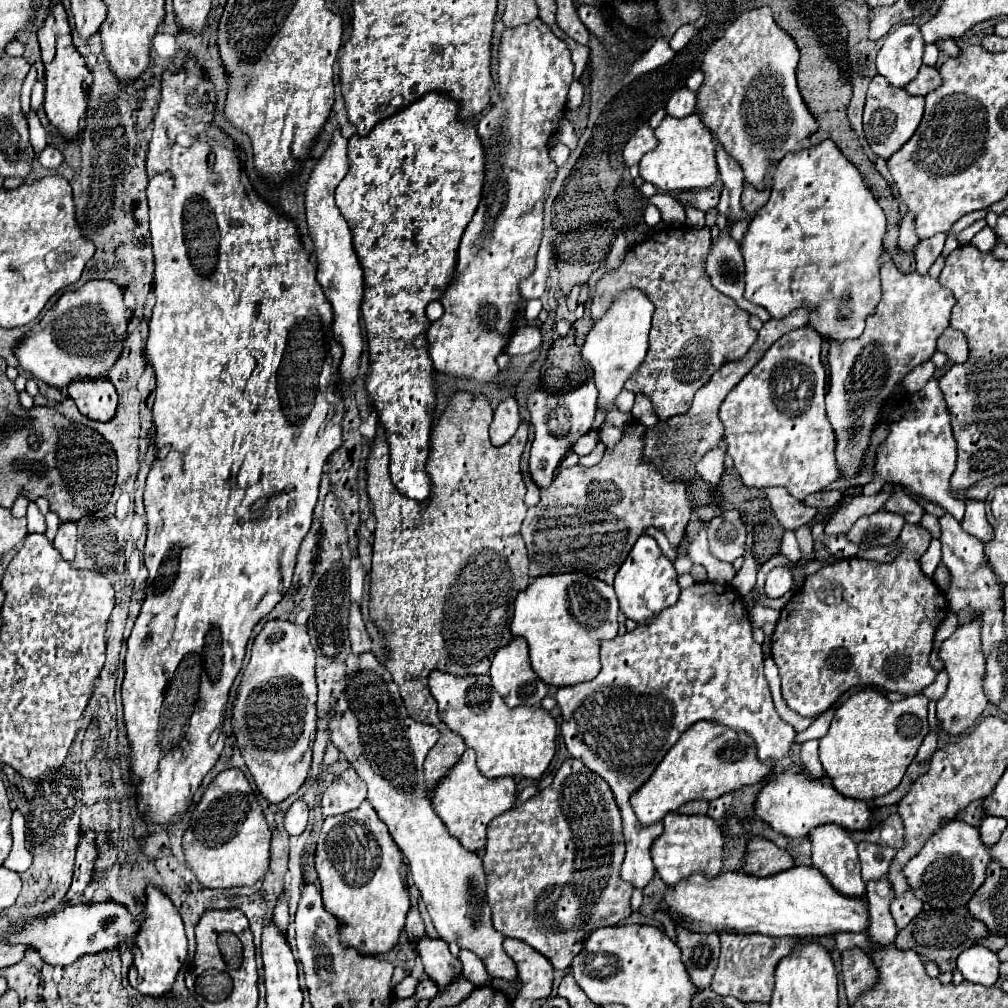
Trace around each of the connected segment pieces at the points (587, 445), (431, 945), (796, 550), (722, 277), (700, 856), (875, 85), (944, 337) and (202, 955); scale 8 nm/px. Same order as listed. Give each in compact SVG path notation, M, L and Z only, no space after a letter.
M588 431L586 435L582 435L574 445L572 445L572 451L576 453L576 455L588 455L592 449L594 449L594 445L598 443L598 431Z
M424 933L422 937L410 937L408 935L408 943L420 955L428 977L438 983L440 991L450 983L452 977L456 977L462 971L460 959L452 957L452 953L448 951L448 943L446 941L430 939Z
M786 531L786 533L784 533L782 545L780 545L780 555L784 555L790 563L798 563L798 561L802 559L800 547L798 547L796 537L794 537L794 531Z
M732 221L726 225L726 229L720 231L718 239L712 243L712 249L704 259L706 277L720 293L732 297L740 309L748 311L750 315L758 315L760 321L766 323L770 319L768 311L760 305L750 303L742 295L744 293L744 259L740 253L740 243L736 243L730 237L730 227L732 227Z
M670 813L664 817L664 833L654 841L652 847L652 861L662 877L662 881L672 887L684 877L706 869L712 875L722 871L724 861L724 831L722 827L708 815L678 815Z
M876 75L870 81L866 107L864 107L864 133L870 149L878 157L882 159L892 157L914 135L922 115L924 115L924 97L912 97L904 89L890 87L886 79L882 79L882 75Z
M948 327L938 339L938 351L946 353L954 363L964 363L968 359L968 341L960 331Z
M210 909L206 911L196 925L196 955L194 967L196 973L206 969L226 969L222 955L218 955L218 931L234 931L242 939L252 939L252 931L246 931L248 923L242 923L240 909Z

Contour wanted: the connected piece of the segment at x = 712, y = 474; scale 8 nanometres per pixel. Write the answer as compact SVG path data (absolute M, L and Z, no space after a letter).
M722 439L718 443L718 447L712 447L712 451L700 459L700 463L696 465L696 471L698 471L698 475L704 481L708 481L712 485L718 485L718 481L720 481L720 477L724 473L724 457L726 457L726 451L728 451L726 449L726 441Z

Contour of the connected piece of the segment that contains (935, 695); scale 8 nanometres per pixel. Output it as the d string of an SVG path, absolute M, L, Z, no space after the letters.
M942 669L942 671L936 675L934 683L930 683L926 689L923 689L922 694L926 695L928 699L938 701L938 699L946 693L946 687L948 687L948 675L946 675L946 671Z

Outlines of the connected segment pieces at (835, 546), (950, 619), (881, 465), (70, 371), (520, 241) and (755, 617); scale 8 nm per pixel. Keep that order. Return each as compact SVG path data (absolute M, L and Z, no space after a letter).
M814 525L812 535L814 535L816 541L823 543L826 549L830 549L830 553L839 559L855 557L859 550L859 547L848 541L845 535L825 535L822 525Z
M950 611L950 613L946 615L946 619L940 623L940 627L938 627L936 635L934 635L934 651L938 651L938 649L940 649L942 641L944 641L944 639L948 639L948 637L956 631L956 627L958 627L956 613L952 613L952 611Z
M932 377L922 390L907 394L902 398L903 416L891 423L890 432L876 451L874 461L874 479L864 485L864 495L874 495L882 491L886 483L902 485L918 495L924 495L928 501L944 507L954 519L962 521L966 505L950 495L950 475L956 467L956 439L950 427L950 411L946 407L944 395L938 387L938 379Z
M88 281L76 291L62 293L56 305L44 313L12 351L24 371L62 389L70 379L106 377L124 347L126 325L128 309L124 305L124 291L114 281Z
M538 17L528 25L502 31L498 45L500 99L476 125L486 155L482 199L462 235L454 283L440 299L444 315L428 329L428 351L436 371L476 381L492 381L498 375L496 357L514 333L518 283L536 267L544 193L558 169L550 159L550 139L566 111L572 73L568 45Z
M756 605L750 613L750 619L752 619L754 627L762 627L764 623L776 623L778 615L780 615L780 611L776 611L776 609L764 609L764 607Z

